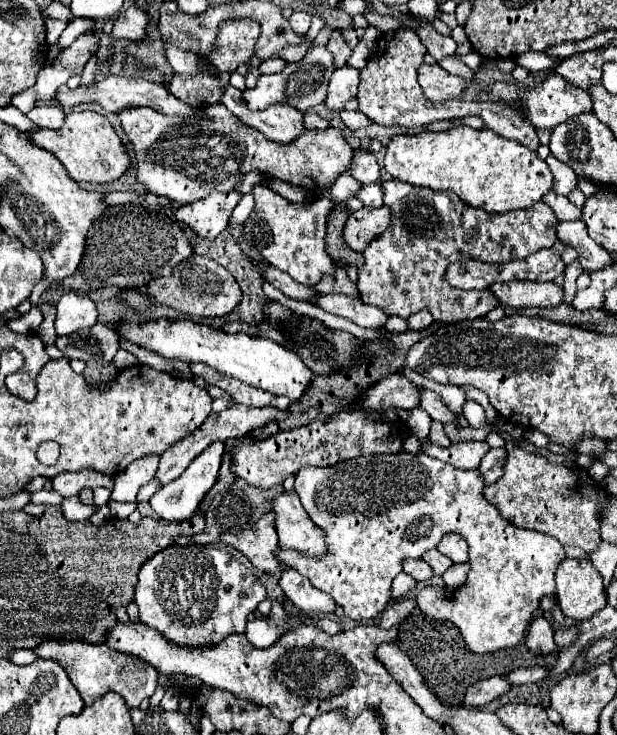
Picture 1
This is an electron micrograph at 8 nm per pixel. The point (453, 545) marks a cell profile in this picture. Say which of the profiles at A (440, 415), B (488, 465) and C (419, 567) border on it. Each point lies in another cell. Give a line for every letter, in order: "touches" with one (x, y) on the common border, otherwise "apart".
A: apart
B: apart
C: apart

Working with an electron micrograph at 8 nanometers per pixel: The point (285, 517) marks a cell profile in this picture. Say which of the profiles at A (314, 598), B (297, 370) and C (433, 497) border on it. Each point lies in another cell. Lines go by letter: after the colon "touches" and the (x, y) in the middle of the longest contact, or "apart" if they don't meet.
A: apart
B: apart
C: touches (313, 524)

